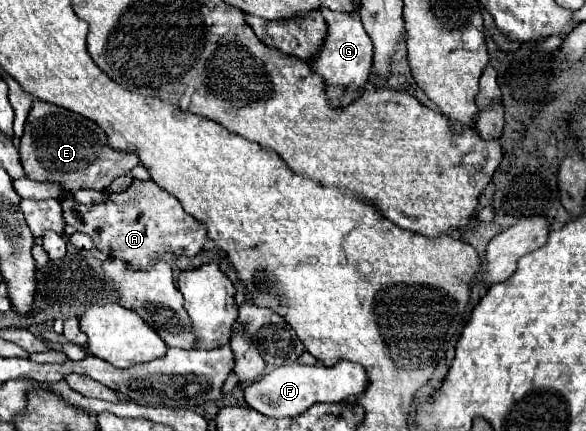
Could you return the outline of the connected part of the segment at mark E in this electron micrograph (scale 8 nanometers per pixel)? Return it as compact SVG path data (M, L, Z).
M33 101L19 153L29 179L57 183L65 189L65 195L73 195L79 189L103 191L115 177L127 175L139 163L135 153L111 149L105 131L95 121L47 101Z

